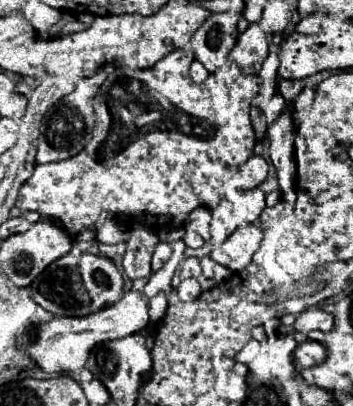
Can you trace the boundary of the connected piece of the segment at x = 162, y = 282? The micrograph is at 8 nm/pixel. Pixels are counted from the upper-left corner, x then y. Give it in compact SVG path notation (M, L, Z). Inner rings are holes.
M181 240L173 242L173 254L171 254L171 258L163 264L161 270L153 272L153 274L147 278L147 282L145 282L143 290L141 290L141 294L143 294L145 298L155 296L157 292L165 292L165 294L171 292L171 278L173 278L175 270L179 268L179 260L183 258L183 250L185 250L185 246L183 246Z

